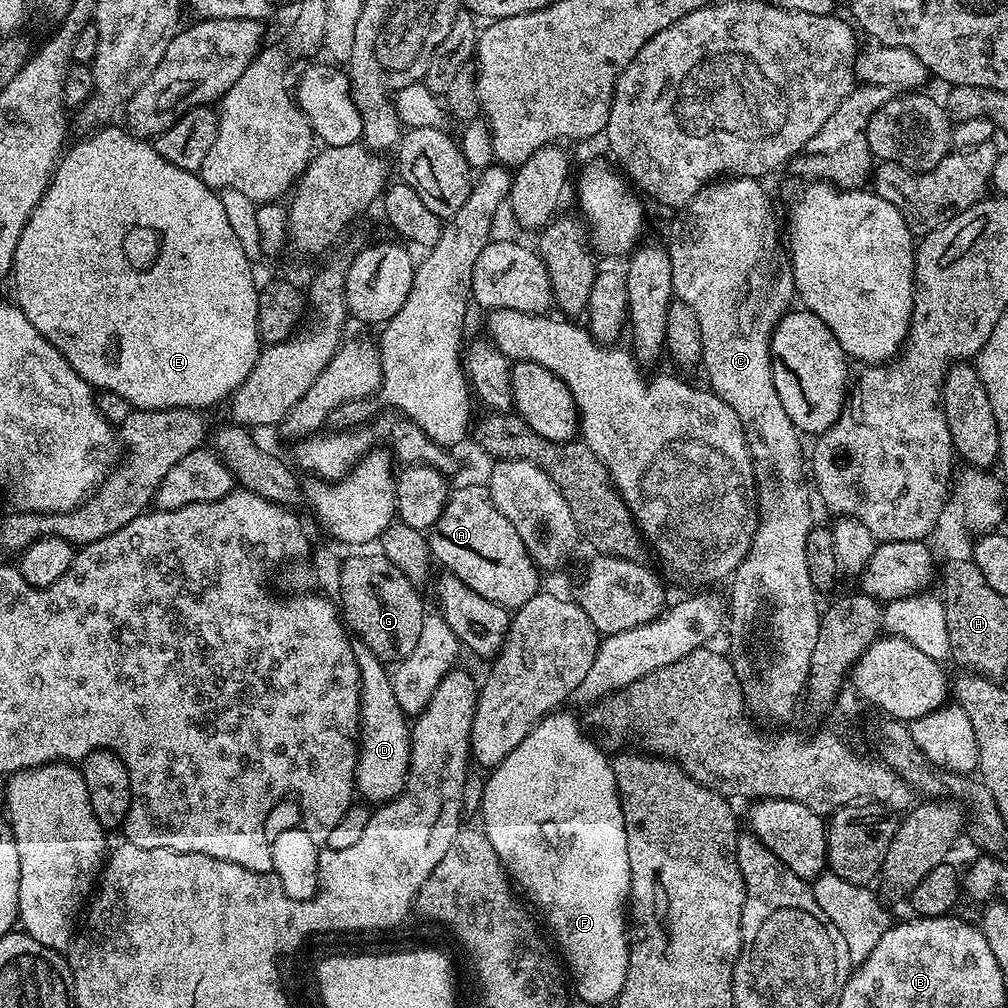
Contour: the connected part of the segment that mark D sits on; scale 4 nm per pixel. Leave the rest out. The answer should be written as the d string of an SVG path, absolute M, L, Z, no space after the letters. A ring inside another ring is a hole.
M353 639L351 650L360 674L360 726L356 763L356 789L373 804L387 803L399 796L407 780L411 727L394 698L391 675L385 663L366 643Z

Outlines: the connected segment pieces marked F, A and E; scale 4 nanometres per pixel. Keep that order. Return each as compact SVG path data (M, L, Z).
M556 710L544 716L538 724L533 726L530 734L526 734L526 738L522 738L522 742L518 742L518 746L514 746L514 750L510 750L510 754L506 754L504 761L497 768L491 769L489 776L492 777L485 782L484 788L482 787L482 817L484 816L482 831L490 838L490 846L494 846L500 863L504 865L504 871L515 881L518 888L518 883L520 883L519 891L525 897L528 895L544 911L544 920L548 923L549 930L552 931L551 939L554 944L554 939L556 939L555 947L570 973L575 995L577 992L588 1004L611 1005L622 990L622 982L626 982L626 966L628 965L626 905L630 890L630 854L626 854L626 826L622 818L620 795L616 789L616 775L612 769L611 759L606 755L605 749L591 735L588 737L580 729L579 722L570 713L562 711Z
M482 485L465 488L453 487L438 522L434 522L434 526L427 533L427 538L435 563L441 569L462 578L462 582L466 582L470 590L475 590L477 594L482 594L482 598L498 606L515 610L526 602L530 602L530 598L534 598L536 593L541 591L541 569L527 552L518 531L514 530L514 526L510 524L510 519L506 518L505 514L502 514L502 511L498 510L498 506L494 504L488 487Z
M105 126L99 130L93 131L85 140L80 140L72 149L69 147L67 151L61 155L53 173L52 179L48 181L48 188L44 191L44 197L38 202L38 206L30 214L30 218L26 222L26 226L22 230L22 234L18 238L18 246L14 250L14 258L12 259L12 271L10 280L16 283L15 303L22 310L22 314L26 314L26 318L30 318L30 326L34 326L34 330L38 330L38 334L42 334L42 338L46 338L46 342L50 342L50 346L54 346L61 354L62 358L66 358L66 362L70 362L70 366L81 376L87 383L92 385L93 389L103 390L105 392L113 392L129 401L133 409L138 408L195 408L197 410L205 410L211 404L216 404L219 400L227 401L232 393L244 383L245 378L250 374L250 370L254 370L256 359L259 358L262 351L262 341L258 328L258 310L259 310L259 291L258 283L252 277L253 261L246 258L246 250L242 250L241 244L238 242L237 236L234 234L230 221L226 219L226 210L222 210L222 202L220 201L217 189L211 188L200 179L199 175L194 172L187 172L178 166L174 166L170 162L166 162L166 158L162 158L162 154L158 154L158 150L147 139L132 135L131 132L123 127Z

